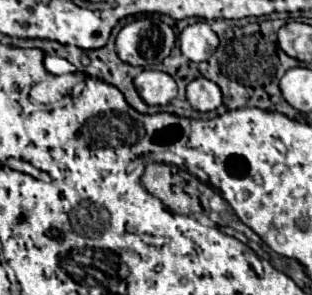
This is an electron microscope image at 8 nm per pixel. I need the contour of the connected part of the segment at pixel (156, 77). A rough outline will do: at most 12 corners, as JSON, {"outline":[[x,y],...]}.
{"outline":[[159,70],[133,80],[149,106],[165,106],[177,96],[175,80]]}

